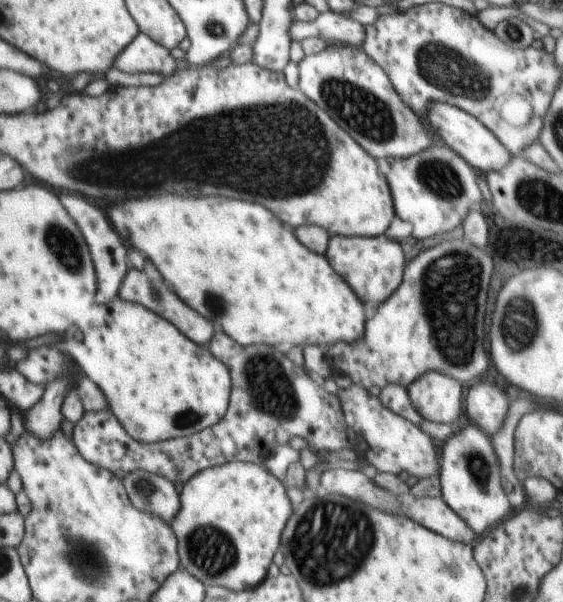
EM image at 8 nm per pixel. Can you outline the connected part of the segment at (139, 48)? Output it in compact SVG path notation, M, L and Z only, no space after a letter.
M139 32L123 49L113 66L130 74L158 73L164 78L177 69L177 63L170 50L143 32Z

